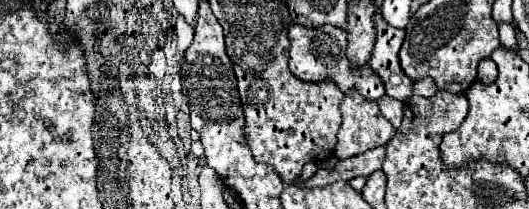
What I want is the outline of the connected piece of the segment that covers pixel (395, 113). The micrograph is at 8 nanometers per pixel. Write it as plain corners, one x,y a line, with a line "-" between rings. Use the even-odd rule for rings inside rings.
383,96
379,102
379,108
383,112
383,116
393,124
393,128
399,128
401,126
401,118
403,118
403,108
401,108
401,102
395,102
393,98
387,98

